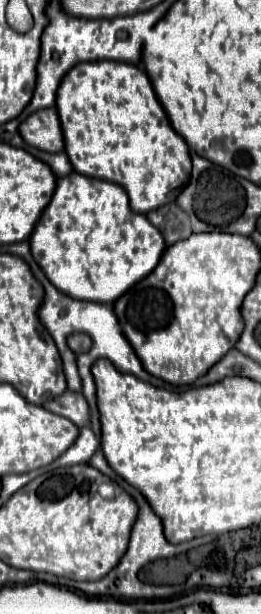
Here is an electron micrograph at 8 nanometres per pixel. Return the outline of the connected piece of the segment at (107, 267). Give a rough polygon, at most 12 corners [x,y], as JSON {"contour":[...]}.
{"contour":[[72,172],[30,236],[48,280],[112,304],[166,242],[122,186]]}

